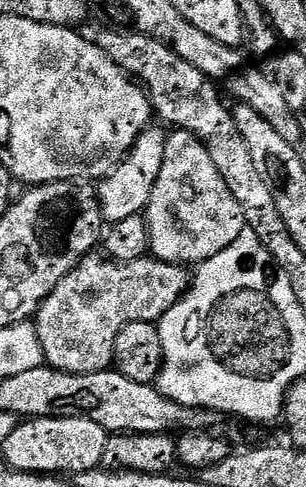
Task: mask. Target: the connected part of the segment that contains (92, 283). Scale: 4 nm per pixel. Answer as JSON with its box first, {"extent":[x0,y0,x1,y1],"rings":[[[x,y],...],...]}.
{"extent":[36,253,191,375],"rings":[[[102,253],[87,255],[38,310],[36,326],[45,362],[76,375],[111,370],[120,329],[132,321],[157,323],[187,294],[191,278],[185,266],[153,257],[119,263]]]}

